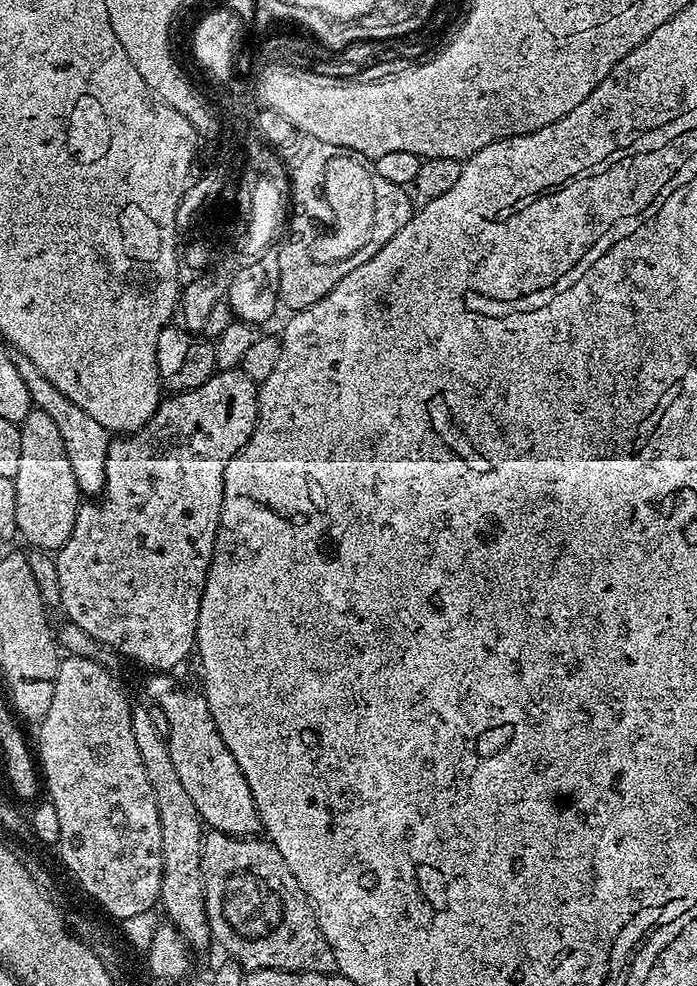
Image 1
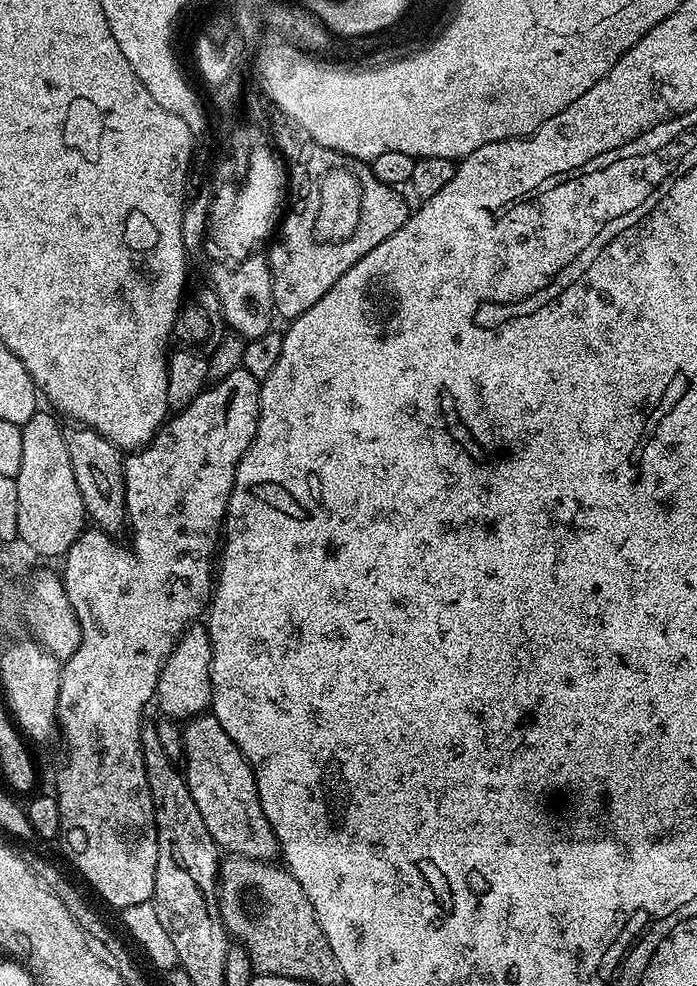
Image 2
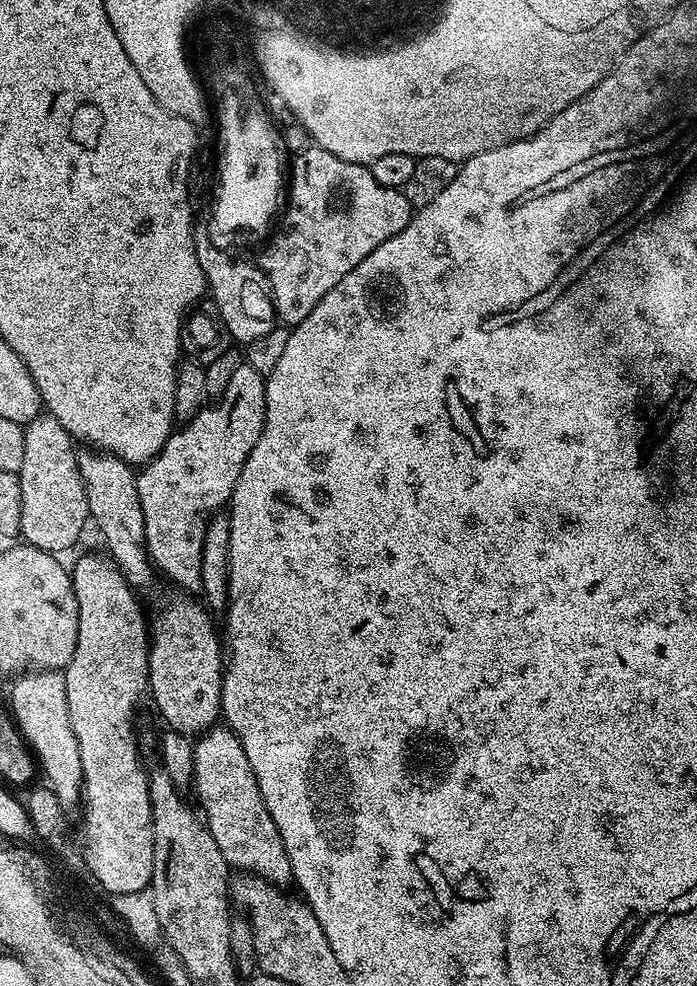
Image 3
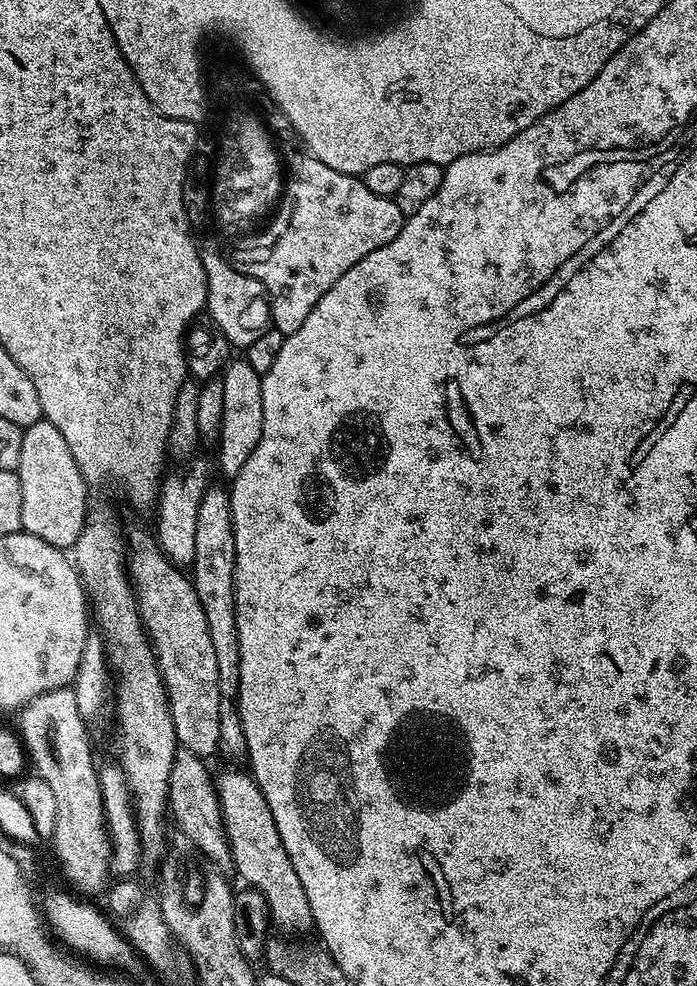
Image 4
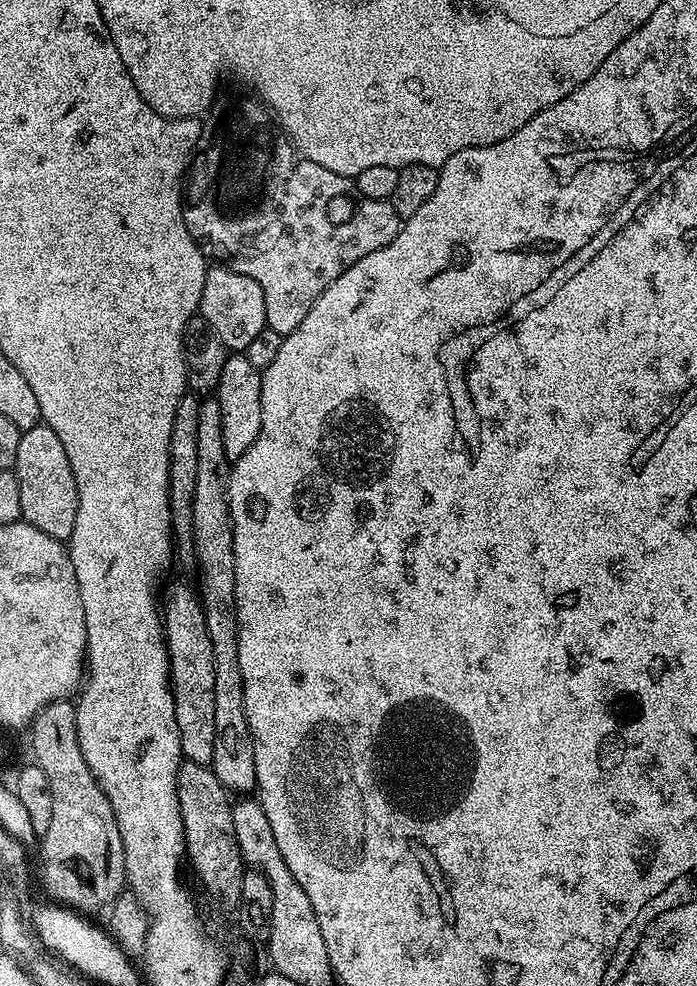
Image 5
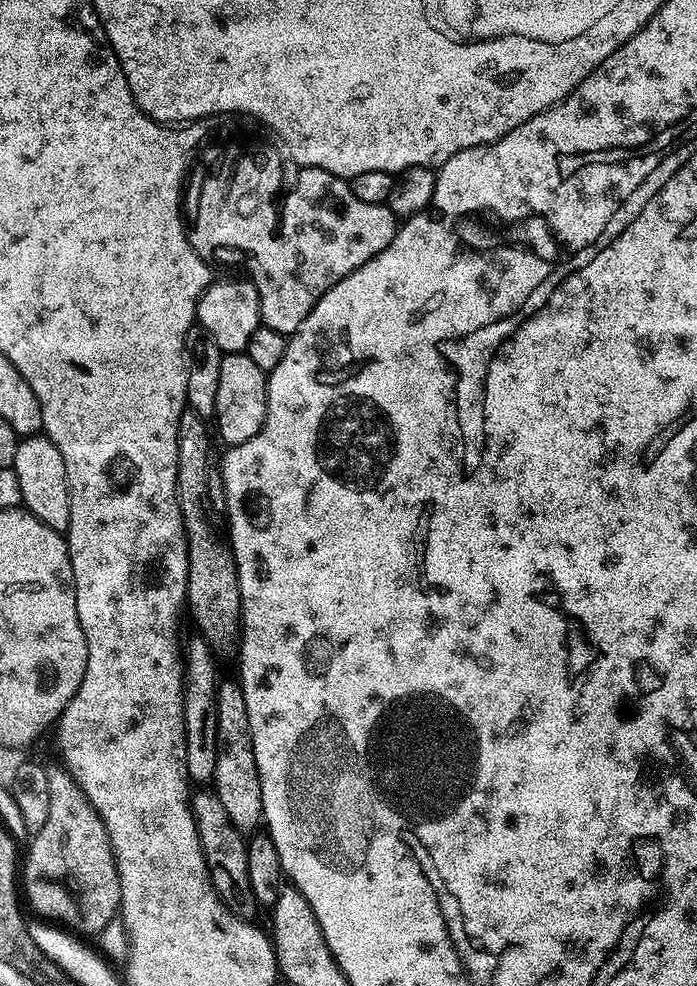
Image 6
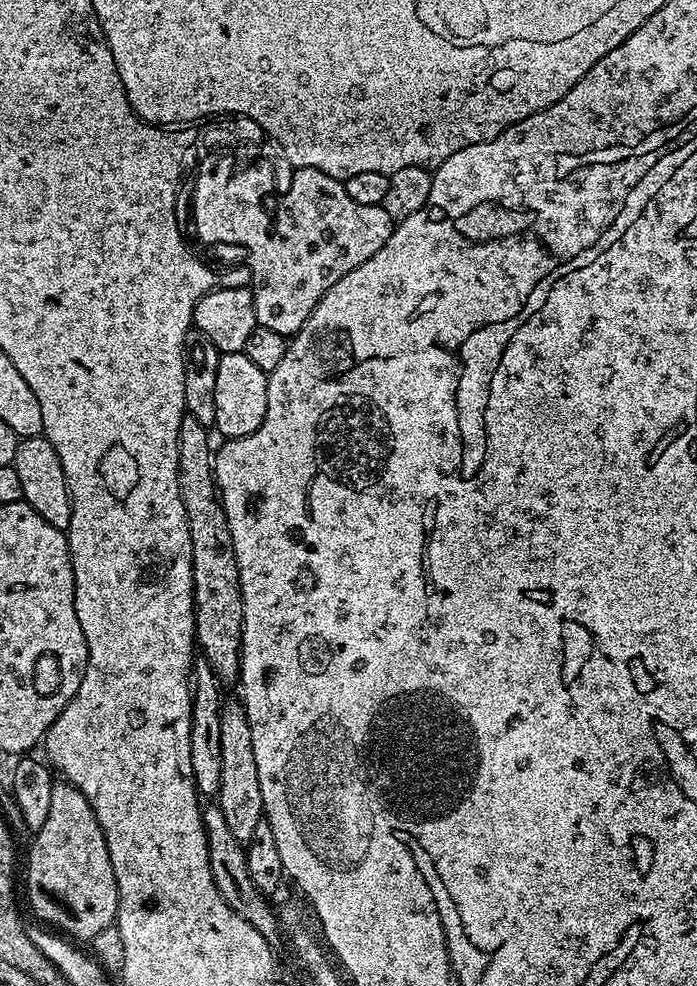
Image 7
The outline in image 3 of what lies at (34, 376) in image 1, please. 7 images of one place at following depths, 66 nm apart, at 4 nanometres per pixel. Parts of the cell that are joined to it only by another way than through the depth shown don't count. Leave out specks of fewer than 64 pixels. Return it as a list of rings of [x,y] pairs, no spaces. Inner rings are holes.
[[[80,450],[76,453],[78,470],[86,490],[88,515],[91,523],[104,535],[107,555],[120,569],[124,581],[137,593],[143,594],[155,586],[158,573],[148,557],[146,530],[142,506],[136,489],[136,472],[133,465],[125,463],[111,452]]]

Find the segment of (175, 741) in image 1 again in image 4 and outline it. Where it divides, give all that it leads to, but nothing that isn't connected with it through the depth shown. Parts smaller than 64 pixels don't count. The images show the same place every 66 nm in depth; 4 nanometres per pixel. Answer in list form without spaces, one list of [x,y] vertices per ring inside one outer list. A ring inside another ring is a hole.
[[[234,766],[215,775],[216,793],[219,795],[223,826],[226,830],[228,845],[231,848],[232,865],[235,872],[249,887],[256,888],[267,899],[271,919],[284,930],[304,930],[310,928],[312,915],[306,899],[306,890],[298,882],[294,864],[279,837],[278,826],[270,806],[266,803],[261,788],[247,771],[236,770]]]

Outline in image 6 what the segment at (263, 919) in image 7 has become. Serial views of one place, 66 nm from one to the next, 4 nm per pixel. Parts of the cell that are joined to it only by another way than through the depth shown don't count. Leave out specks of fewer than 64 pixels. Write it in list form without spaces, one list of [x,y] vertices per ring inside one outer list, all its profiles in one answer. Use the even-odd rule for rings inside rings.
[[[193,791],[190,796],[192,814],[198,832],[198,842],[202,848],[205,864],[210,874],[210,882],[216,888],[220,901],[230,909],[235,909],[236,899],[242,894],[250,893],[250,870],[248,869],[248,846],[245,833],[240,832],[230,822],[230,814],[216,797],[215,791]]]

